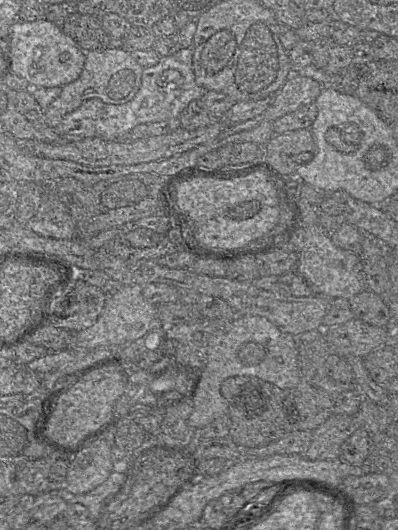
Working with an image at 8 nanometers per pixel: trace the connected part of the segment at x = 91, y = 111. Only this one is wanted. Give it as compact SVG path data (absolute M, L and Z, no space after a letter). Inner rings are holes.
M181 48L175 54L161 57L159 62L142 72L141 86L135 97L121 105L106 104L100 99L89 99L79 108L66 115L60 125L53 129L64 138L102 139L115 141L122 139L135 127L179 118L181 112L193 101L200 100L206 90L195 81L193 70L193 48ZM166 70L177 70L183 76L181 86L170 85L160 87L158 78Z

